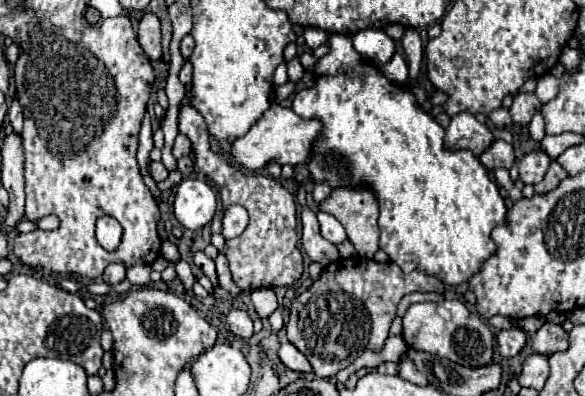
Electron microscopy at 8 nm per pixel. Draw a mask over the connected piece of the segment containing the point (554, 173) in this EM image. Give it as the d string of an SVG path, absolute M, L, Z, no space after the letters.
M552 161L552 163L550 163L550 169L548 169L548 173L546 173L546 177L534 187L536 193L548 193L548 191L552 191L552 189L558 185L558 181L562 181L566 175L568 175L568 173L566 173L556 161Z

